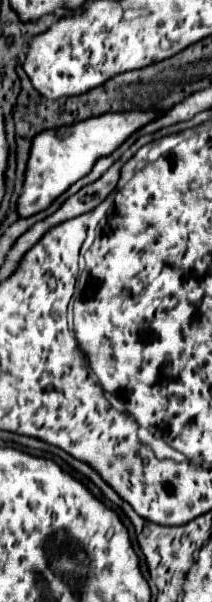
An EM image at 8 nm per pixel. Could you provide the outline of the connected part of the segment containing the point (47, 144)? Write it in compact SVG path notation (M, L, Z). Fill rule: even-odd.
M108 112L92 120L82 120L70 126L60 126L56 130L40 132L32 142L26 182L18 200L20 216L28 218L32 214L46 210L62 192L66 192L74 182L84 178L94 168L96 160L110 156L136 130L140 130L148 122L154 122L156 116L162 114L164 112Z

